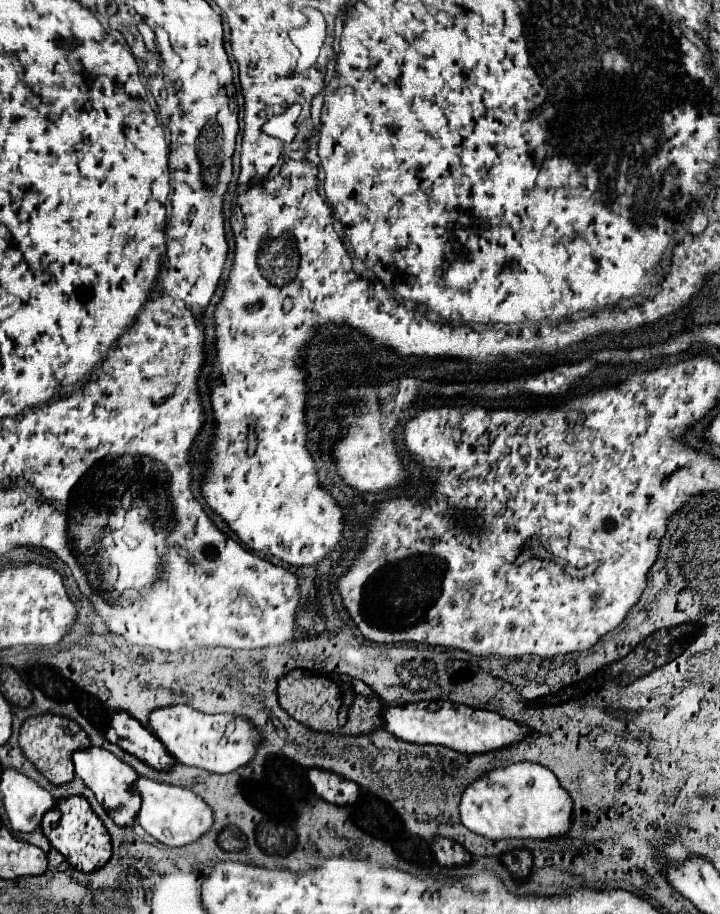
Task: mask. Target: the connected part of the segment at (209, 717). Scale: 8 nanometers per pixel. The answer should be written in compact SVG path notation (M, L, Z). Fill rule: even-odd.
M185 704L153 710L149 728L165 744L171 756L177 758L177 762L217 774L229 774L251 764L257 746L263 742L261 732L243 716L203 714Z

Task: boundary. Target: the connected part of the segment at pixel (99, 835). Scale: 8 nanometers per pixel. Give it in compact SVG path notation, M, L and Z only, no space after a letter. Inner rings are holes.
M71 796L71 798L59 800L55 804L53 812L49 812L49 816L45 816L41 830L47 836L49 844L57 852L61 852L73 868L77 868L81 872L99 870L111 858L111 838L109 838L103 822L97 818L97 814L91 810L89 802L83 796Z

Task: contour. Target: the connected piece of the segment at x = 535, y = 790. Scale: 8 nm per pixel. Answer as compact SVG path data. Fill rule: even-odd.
M519 762L471 784L461 798L461 822L475 834L501 840L501 838L525 838L525 840L549 840L569 836L573 820L573 800L561 788L557 776L545 766Z

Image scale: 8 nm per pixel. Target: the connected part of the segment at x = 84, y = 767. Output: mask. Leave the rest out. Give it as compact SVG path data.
M87 748L81 752L73 754L73 764L75 764L75 774L87 784L87 788L93 790L97 802L107 810L107 814L113 818L117 826L133 826L139 806L141 806L141 796L133 792L133 784L137 782L137 772L129 768L121 758L113 756L111 752L103 748Z

